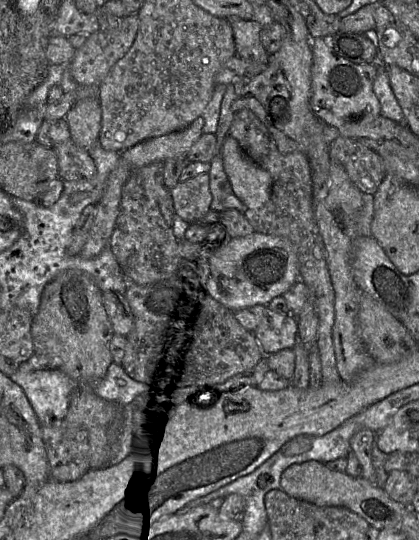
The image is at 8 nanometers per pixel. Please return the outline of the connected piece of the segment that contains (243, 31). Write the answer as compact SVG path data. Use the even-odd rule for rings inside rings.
M228 17L235 40L236 55L245 60L269 63L270 54L264 49L261 38L261 24L239 17Z

